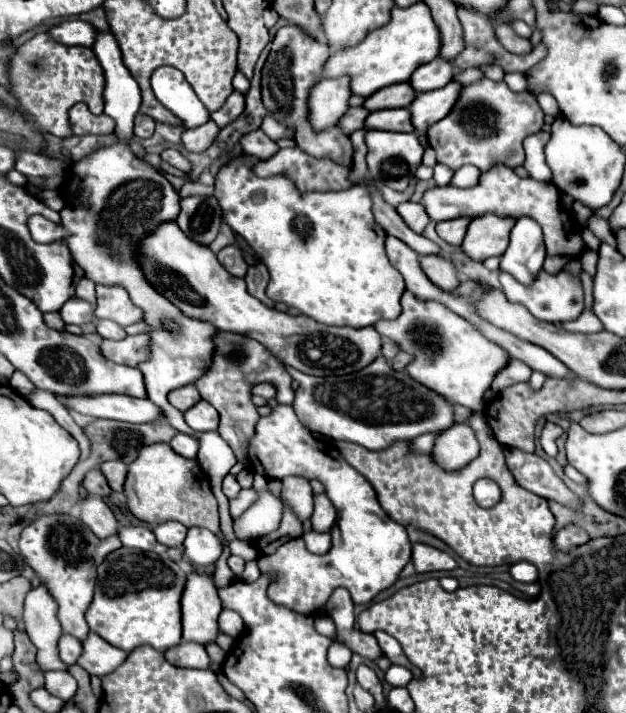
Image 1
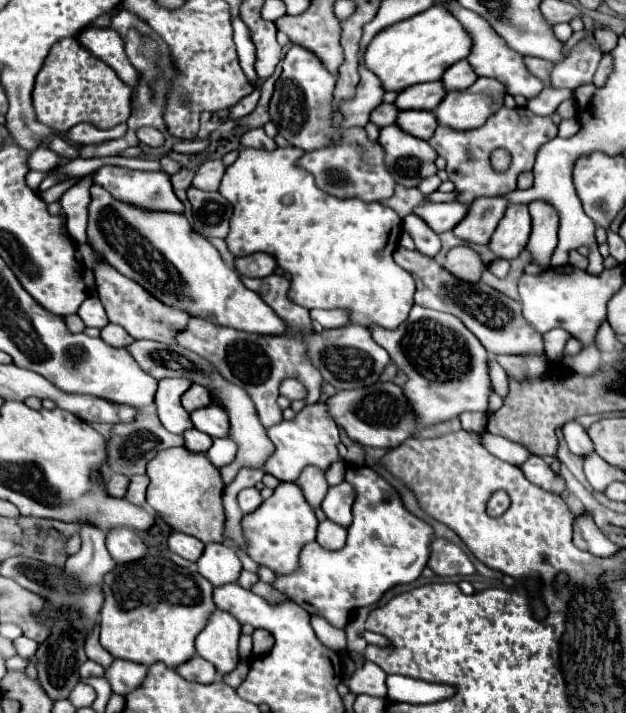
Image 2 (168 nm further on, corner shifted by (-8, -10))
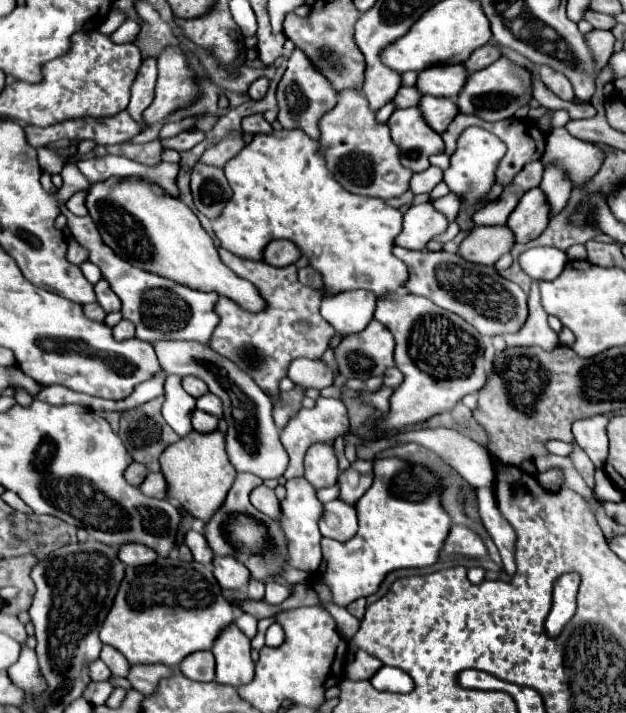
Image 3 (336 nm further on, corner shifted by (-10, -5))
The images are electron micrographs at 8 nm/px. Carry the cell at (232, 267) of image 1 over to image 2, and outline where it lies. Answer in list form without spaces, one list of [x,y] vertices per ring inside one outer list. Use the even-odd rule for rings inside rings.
[[[258,252],[258,254],[252,254],[252,256],[244,256],[240,260],[234,262],[234,268],[238,270],[238,274],[242,276],[248,276],[248,278],[262,278],[262,276],[268,276],[276,270],[276,260],[272,254],[266,254],[266,252]]]

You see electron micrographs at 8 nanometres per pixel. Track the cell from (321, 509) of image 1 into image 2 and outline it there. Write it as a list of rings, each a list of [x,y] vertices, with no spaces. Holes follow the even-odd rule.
[[[342,482],[338,486],[330,486],[324,502],[322,502],[322,510],[326,512],[328,518],[332,518],[334,522],[340,522],[340,526],[350,526],[352,524],[352,504],[354,504],[354,488],[348,482]]]

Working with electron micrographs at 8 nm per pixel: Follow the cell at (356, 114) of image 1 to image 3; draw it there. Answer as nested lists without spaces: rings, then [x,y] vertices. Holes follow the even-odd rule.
[[[400,87],[394,97],[394,105],[396,105],[396,109],[408,109],[408,107],[418,105],[420,97],[422,95],[416,91],[416,87]]]

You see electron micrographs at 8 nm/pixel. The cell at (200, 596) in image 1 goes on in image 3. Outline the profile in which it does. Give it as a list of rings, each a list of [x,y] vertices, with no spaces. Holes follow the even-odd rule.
[[[226,625],[222,635],[212,645],[216,659],[216,681],[240,687],[254,677],[254,663],[250,659],[250,639],[234,625]]]

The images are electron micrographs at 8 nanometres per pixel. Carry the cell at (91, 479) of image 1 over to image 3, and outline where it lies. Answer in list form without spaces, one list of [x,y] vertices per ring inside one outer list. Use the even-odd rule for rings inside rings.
[[[132,463],[128,469],[126,469],[126,473],[124,473],[124,477],[126,477],[126,481],[130,483],[130,485],[134,485],[134,487],[138,487],[140,483],[142,483],[142,479],[146,477],[146,467],[142,465],[142,463]]]

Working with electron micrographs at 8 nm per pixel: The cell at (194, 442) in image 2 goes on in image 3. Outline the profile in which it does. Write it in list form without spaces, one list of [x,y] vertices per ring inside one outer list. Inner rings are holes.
[[[194,411],[194,415],[192,415],[192,427],[194,427],[194,431],[198,431],[198,433],[210,433],[210,431],[216,429],[216,425],[218,425],[216,417],[212,417],[208,413],[202,413],[202,411]]]

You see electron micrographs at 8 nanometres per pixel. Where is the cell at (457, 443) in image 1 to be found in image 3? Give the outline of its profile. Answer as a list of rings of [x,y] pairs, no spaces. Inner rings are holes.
[[[546,441],[544,447],[548,449],[548,453],[554,453],[554,455],[570,455],[572,451],[570,443],[560,443],[560,441]]]

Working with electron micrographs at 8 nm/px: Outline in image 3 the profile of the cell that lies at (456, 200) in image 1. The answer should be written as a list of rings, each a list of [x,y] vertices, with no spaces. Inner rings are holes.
[[[432,203],[412,205],[404,213],[404,227],[396,237],[396,245],[406,249],[426,249],[426,243],[434,239],[434,235],[444,233],[446,227],[446,217],[442,217],[442,213],[438,213]]]

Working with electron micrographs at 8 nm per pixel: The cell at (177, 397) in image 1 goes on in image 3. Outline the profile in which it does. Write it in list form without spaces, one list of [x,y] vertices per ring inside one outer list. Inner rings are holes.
[[[184,377],[182,379],[182,385],[184,385],[184,389],[186,389],[186,393],[190,393],[192,397],[202,397],[204,393],[208,393],[208,389],[206,389],[206,383],[202,381],[202,379],[198,379],[198,377]]]

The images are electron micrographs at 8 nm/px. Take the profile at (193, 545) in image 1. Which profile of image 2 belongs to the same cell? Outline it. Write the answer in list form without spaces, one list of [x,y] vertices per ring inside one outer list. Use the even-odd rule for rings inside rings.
[[[208,544],[200,562],[198,572],[212,582],[212,586],[224,586],[236,582],[242,572],[242,562],[236,556],[234,548],[224,544]]]

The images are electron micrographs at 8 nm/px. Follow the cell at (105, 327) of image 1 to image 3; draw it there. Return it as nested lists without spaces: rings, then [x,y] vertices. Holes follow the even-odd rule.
[[[124,319],[112,331],[114,331],[116,341],[126,341],[126,339],[134,337],[134,325],[130,321],[124,321]]]

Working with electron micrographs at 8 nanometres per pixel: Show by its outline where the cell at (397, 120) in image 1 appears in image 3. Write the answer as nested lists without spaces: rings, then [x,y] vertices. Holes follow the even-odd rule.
[[[424,95],[422,101],[418,103],[420,111],[422,111],[422,117],[424,121],[436,131],[436,133],[442,133],[450,121],[454,119],[454,115],[458,113],[458,107],[452,99],[446,99],[446,97],[430,97],[430,95]]]

